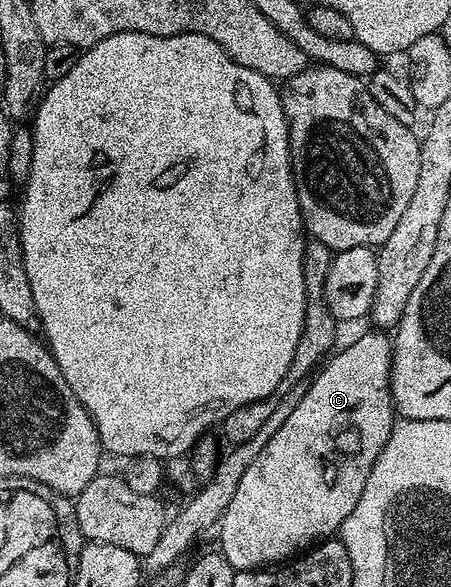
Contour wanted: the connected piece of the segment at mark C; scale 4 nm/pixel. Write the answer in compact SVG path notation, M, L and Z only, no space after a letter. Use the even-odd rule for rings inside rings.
M370 331L343 349L340 347L314 373L313 383L298 403L297 410L269 439L261 454L242 475L232 501L217 525L218 547L237 570L263 570L268 566L282 565L316 542L338 533L345 518L353 514L361 490L365 490L369 470L373 470L373 462L377 462L391 429L397 423L395 404L391 401L393 340L386 331Z

